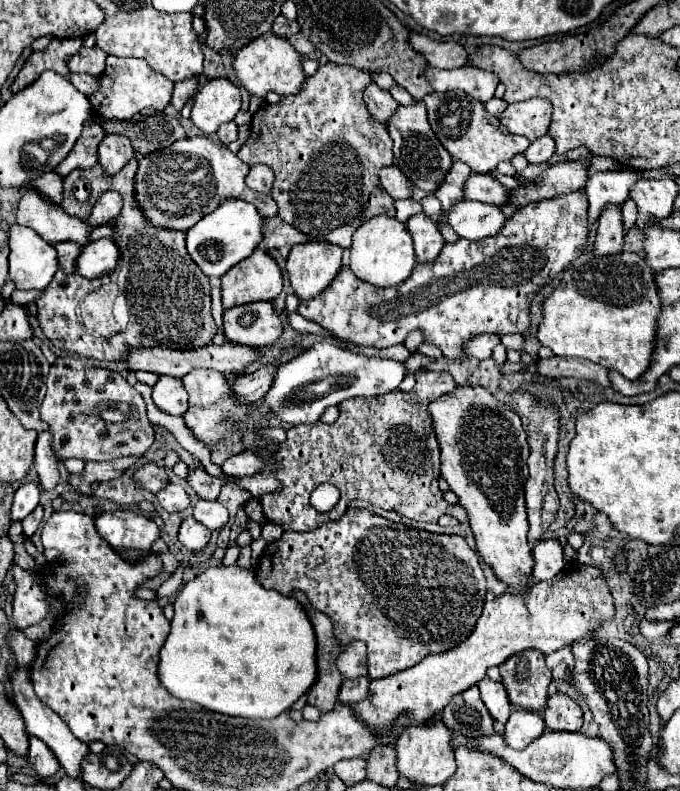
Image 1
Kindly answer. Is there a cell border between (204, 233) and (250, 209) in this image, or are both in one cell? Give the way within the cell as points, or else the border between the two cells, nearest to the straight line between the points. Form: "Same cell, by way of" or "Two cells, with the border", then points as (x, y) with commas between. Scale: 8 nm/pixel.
Same cell, by way of (229, 231)

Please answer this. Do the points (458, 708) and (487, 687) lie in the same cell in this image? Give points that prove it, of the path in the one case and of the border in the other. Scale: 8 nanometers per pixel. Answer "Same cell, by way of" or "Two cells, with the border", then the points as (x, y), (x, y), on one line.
Two cells, with the border (478, 685), (483, 703), (486, 704), (487, 711), (492, 715), (492, 718), (494, 718), (496, 725)

